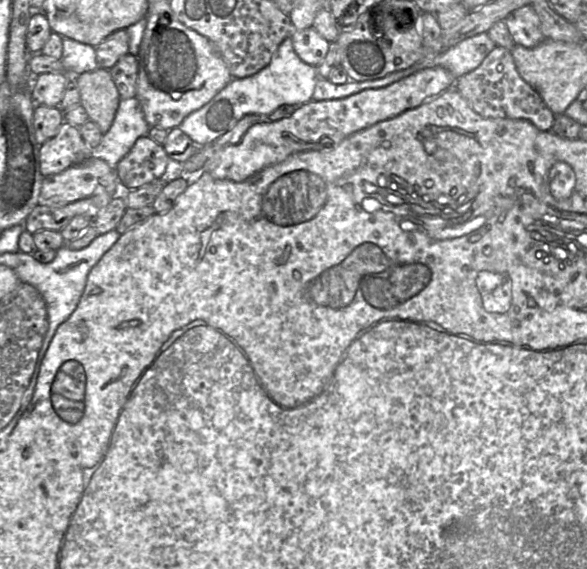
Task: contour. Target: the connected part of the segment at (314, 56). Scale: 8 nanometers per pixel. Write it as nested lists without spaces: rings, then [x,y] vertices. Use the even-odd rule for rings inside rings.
[[[314,27],[293,30],[291,33],[293,48],[305,63],[317,68],[327,55],[330,42],[323,38]]]

